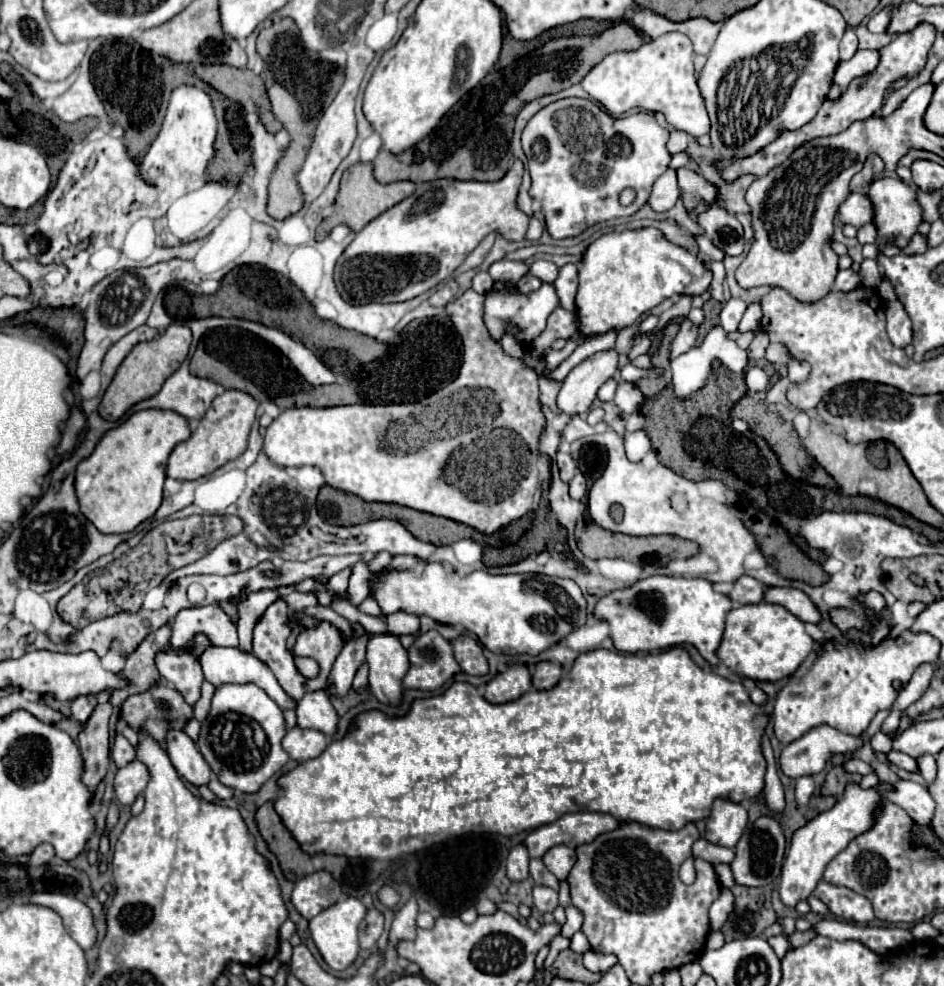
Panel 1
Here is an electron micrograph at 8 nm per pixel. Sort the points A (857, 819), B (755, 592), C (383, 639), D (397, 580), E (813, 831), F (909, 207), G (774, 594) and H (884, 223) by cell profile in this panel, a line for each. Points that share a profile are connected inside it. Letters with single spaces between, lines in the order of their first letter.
A E
B
C
D
F H
G

